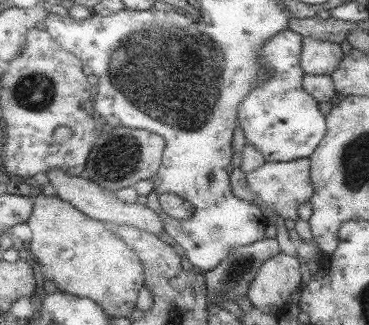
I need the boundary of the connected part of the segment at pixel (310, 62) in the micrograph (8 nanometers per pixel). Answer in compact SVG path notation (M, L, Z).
M303 37L300 65L305 74L331 74L344 58L341 45L331 41L321 41Z

